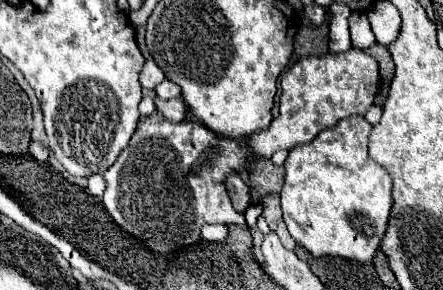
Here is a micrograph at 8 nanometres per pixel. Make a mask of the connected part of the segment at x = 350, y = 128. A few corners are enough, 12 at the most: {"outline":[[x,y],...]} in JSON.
{"outline":[[371,124],[291,148],[283,220],[313,256],[373,260],[391,176]]}

